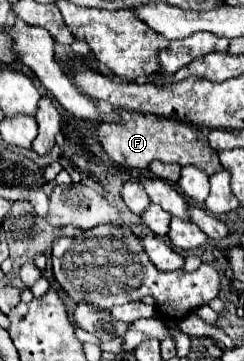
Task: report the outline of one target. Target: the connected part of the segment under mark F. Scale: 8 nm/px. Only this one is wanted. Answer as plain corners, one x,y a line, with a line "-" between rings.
119,111
121,121
119,123
105,123
97,127
97,139
103,145
109,159
113,159
119,165
145,169
151,161
159,159
163,163
179,163
183,165
195,165
207,175
213,175
221,171
219,153
209,147
207,135
203,131
197,131
191,125
179,123
175,119
163,119
157,115
141,115
131,111

